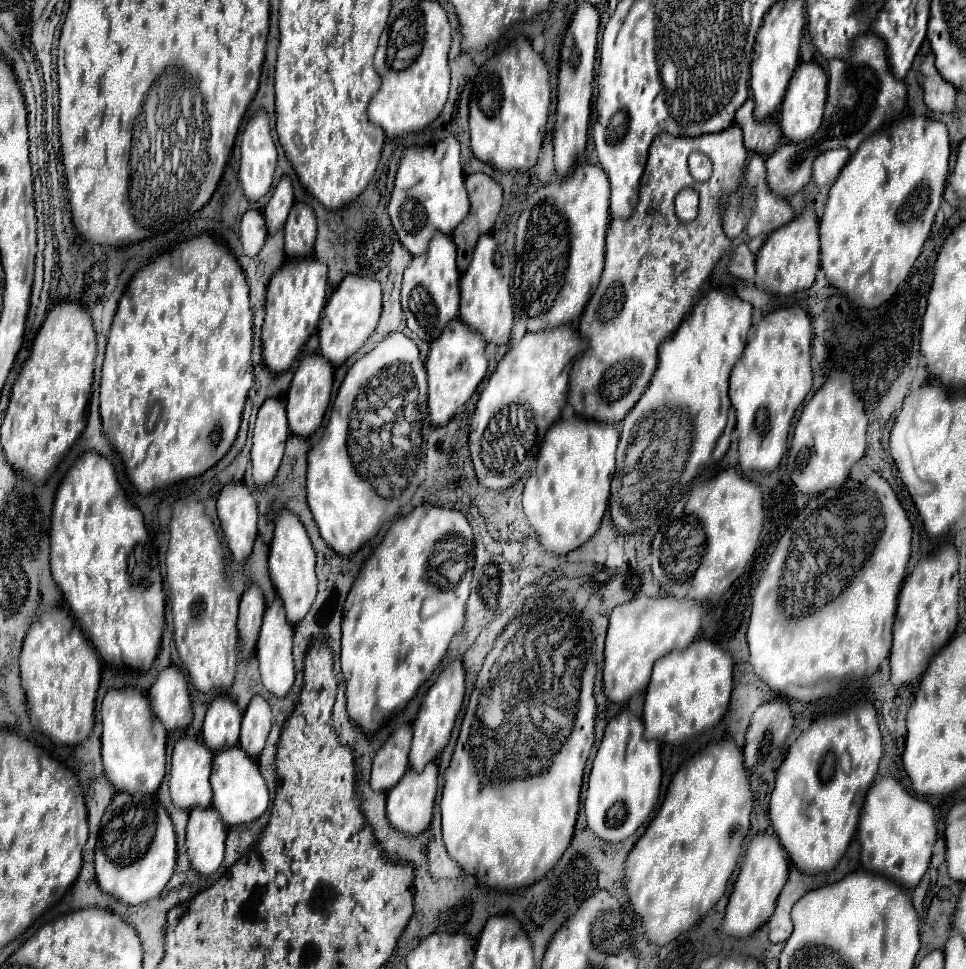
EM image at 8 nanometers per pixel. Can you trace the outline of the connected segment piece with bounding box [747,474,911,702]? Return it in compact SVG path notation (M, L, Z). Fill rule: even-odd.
M871 474L863 484L867 484L867 488L879 496L879 504L883 504L883 532L879 532L879 544L871 548L867 564L851 576L851 584L847 584L831 604L823 604L819 612L803 616L803 620L783 616L779 596L775 596L775 592L779 592L779 570L765 570L753 592L747 630L749 660L755 674L771 690L791 700L813 702L841 678L871 676L889 656L897 594L907 576L911 556L911 524L887 480Z

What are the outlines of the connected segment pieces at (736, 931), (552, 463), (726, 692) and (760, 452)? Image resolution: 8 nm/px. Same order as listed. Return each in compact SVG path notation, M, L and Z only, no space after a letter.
M759 832L747 846L739 876L733 884L733 892L729 896L729 904L723 918L723 932L729 936L745 938L753 934L761 924L765 924L775 910L775 900L783 886L787 884L789 874L789 858L779 838L773 832Z
M581 418L557 422L547 430L535 474L523 490L523 512L547 552L569 554L599 530L615 472L617 442L619 432L613 424L595 424Z
M695 640L683 652L671 652L653 666L645 692L645 736L677 744L713 728L727 712L733 686L733 658L711 640Z
M791 306L781 312L769 312L763 316L763 320L757 322L755 326L755 336L749 338L743 356L739 362L733 366L731 380L729 380L729 398L731 404L737 412L737 432L739 432L739 464L743 472L751 470L775 470L787 450L787 436L789 436L789 426L795 410L799 404L805 400L807 392L811 390L813 384L813 374L811 374L811 320L805 310L799 306Z

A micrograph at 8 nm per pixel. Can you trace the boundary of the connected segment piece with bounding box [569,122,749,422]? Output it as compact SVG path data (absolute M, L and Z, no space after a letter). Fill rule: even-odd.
M737 122L715 134L703 134L695 138L659 134L653 140L645 172L641 176L639 202L627 220L611 220L607 232L605 268L595 294L587 302L587 308L581 316L579 330L581 336L587 338L589 348L583 352L581 358L575 360L569 374L569 404L575 408L577 414L583 414L591 420L621 422L647 388L657 368L657 346L665 338L669 338L677 330L679 322L691 312L693 304L701 296L703 284L713 272L713 266L717 264L723 250L731 244L731 240L723 232L725 196L735 192L735 188L739 186L747 156L749 154L743 144L743 130ZM691 152L701 152L711 158L713 174L709 182L701 184L691 178L687 168L687 158ZM683 188L693 188L699 194L699 216L691 224L681 224L673 208L673 200Z

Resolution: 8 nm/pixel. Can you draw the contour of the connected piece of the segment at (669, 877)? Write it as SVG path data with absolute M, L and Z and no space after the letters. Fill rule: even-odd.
M723 738L719 740L719 744L709 744L705 750L701 750L701 754L695 754L691 760L687 760L671 778L671 784L667 788L665 800L661 804L661 808L657 810L657 816L651 820L649 828L645 830L645 834L639 838L639 842L633 846L633 850L627 856L625 862L625 886L627 886L627 894L629 900L633 904L633 910L641 916L643 926L645 926L645 934L649 938L649 942L653 944L667 944L673 938L677 938L681 932L687 932L697 920L701 920L701 916L705 916L715 904L717 900L723 896L725 886L729 882L729 876L733 872L733 868L739 862L741 856L741 844L749 832L749 816L751 816L751 808L753 808L753 794L751 794L751 786L749 786L749 778L747 778L747 770L743 764L743 750L735 744L733 738Z

